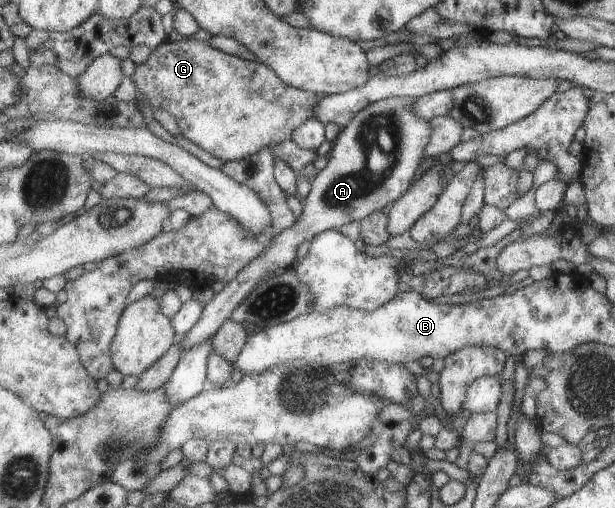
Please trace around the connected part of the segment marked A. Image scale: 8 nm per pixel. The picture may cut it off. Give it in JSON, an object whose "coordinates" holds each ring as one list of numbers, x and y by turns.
{"coordinates":[[413,97,378,99,339,129,327,153,326,165,310,181,311,187,301,204,301,214,295,218,294,224,276,233,257,257,244,265,232,281,228,281,219,293,203,305,200,318,178,343,181,352,211,338,229,319,237,304,256,288,258,281,291,267,296,261,297,246,301,242,309,241,323,230,337,229,352,220,359,221,367,214,379,211,388,202,396,201,409,189,418,160,422,158,422,150,425,150,424,146,431,136,426,119,413,111,412,103]]}

